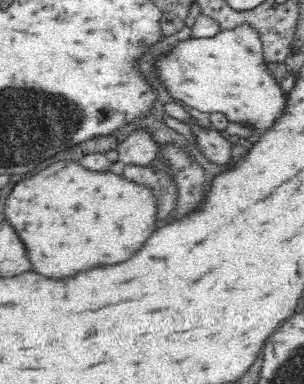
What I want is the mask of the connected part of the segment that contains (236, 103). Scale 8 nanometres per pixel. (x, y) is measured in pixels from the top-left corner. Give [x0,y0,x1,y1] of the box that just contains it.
[153,23,288,134]

